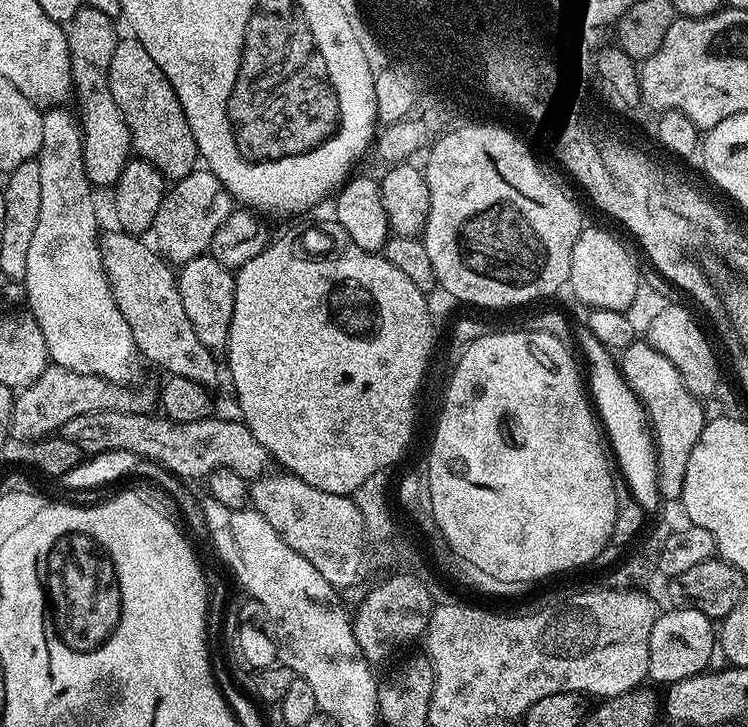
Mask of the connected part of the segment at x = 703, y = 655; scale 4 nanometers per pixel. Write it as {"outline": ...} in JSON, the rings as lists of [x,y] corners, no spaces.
{"outline":[[[687,606],[672,608],[669,612],[661,611],[654,622],[654,630],[650,630],[650,662],[648,663],[648,680],[653,685],[664,684],[671,686],[682,682],[691,676],[698,676],[709,667],[712,660],[712,651],[718,648],[718,632],[714,621],[706,614]]]}

